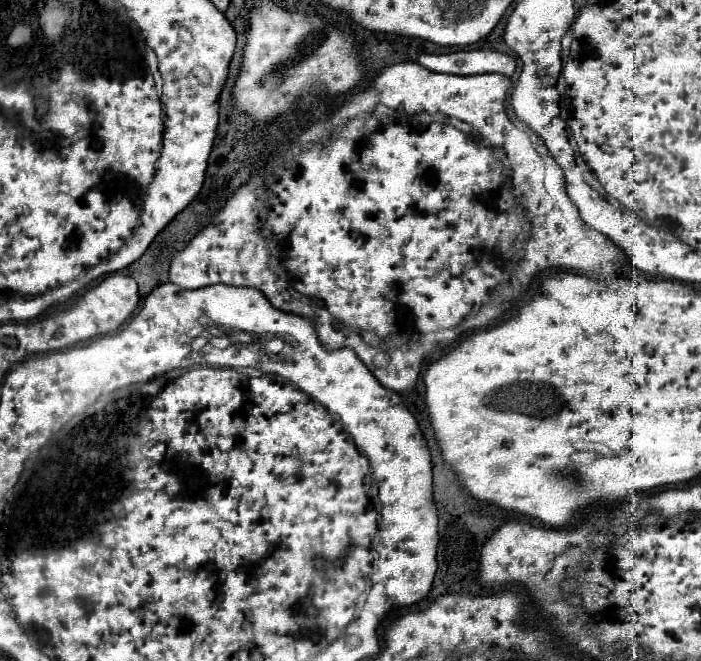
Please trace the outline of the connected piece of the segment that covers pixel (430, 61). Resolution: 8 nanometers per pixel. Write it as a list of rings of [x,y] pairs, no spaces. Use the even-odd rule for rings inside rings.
[[[469,50],[469,52],[453,52],[453,54],[421,54],[417,62],[431,72],[443,74],[459,74],[459,76],[473,76],[473,74],[503,74],[507,78],[515,72],[515,60],[507,54],[493,52],[493,50]]]

